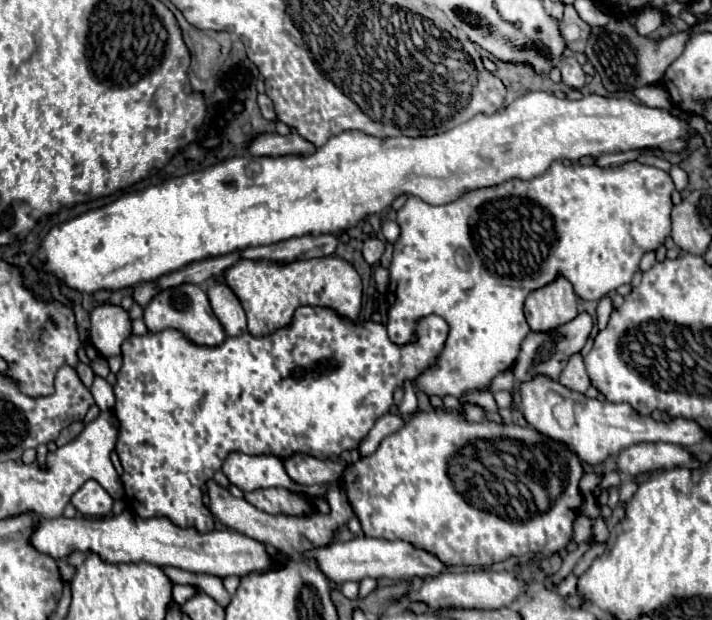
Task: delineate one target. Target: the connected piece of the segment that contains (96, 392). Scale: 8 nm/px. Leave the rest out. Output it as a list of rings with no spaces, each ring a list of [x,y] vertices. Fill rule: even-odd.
[[[95,377],[93,385],[91,385],[91,393],[95,397],[95,403],[101,411],[113,411],[115,409],[115,393],[113,387],[103,379],[103,377]]]

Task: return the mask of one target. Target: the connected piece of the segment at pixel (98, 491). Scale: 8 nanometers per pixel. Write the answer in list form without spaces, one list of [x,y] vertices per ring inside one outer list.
[[[87,481],[71,497],[71,503],[85,517],[107,517],[107,515],[111,515],[111,509],[113,509],[111,495],[97,481]]]

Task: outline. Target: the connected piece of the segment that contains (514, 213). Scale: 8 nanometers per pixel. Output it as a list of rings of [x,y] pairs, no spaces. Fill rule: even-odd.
[[[555,161],[535,179],[511,179],[497,187],[469,191],[457,201],[441,207],[429,205],[419,197],[409,197],[397,211],[401,235],[395,241],[393,263],[389,267],[391,283],[387,289],[387,333],[393,343],[409,345],[417,341],[415,329],[419,319],[441,315],[449,323],[449,335],[443,351],[431,367],[413,379],[413,385],[425,395],[453,395],[457,399],[469,391],[487,389],[499,373],[513,367],[521,341],[531,331],[523,317],[523,303],[529,291],[545,287],[545,283],[553,283],[558,275],[569,279],[575,295],[587,301],[599,301],[609,291],[629,283],[643,253],[655,251],[665,243],[667,235],[671,235],[673,189],[673,181],[665,171],[637,161],[609,169],[579,163],[565,167]]]

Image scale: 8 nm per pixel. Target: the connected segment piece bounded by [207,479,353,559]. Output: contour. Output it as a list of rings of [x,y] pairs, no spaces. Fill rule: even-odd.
[[[213,479],[207,481],[207,495],[209,495],[209,509],[211,513],[227,527],[255,539],[255,541],[261,541],[269,547],[275,547],[279,551],[283,551],[285,555],[293,557],[293,559],[299,559],[303,551],[307,549],[313,549],[313,547],[319,547],[319,545],[327,545],[331,543],[331,537],[333,537],[333,531],[339,527],[339,525],[345,525],[349,521],[349,517],[353,515],[351,511],[351,505],[345,497],[345,491],[333,483],[331,485],[331,497],[329,497],[329,505],[331,505],[331,513],[329,515],[321,515],[321,513],[315,513],[315,515],[307,515],[307,517],[289,517],[289,515],[269,515],[257,507],[253,507],[251,503],[247,503],[245,499],[237,499],[233,497],[227,489],[219,487]]]

